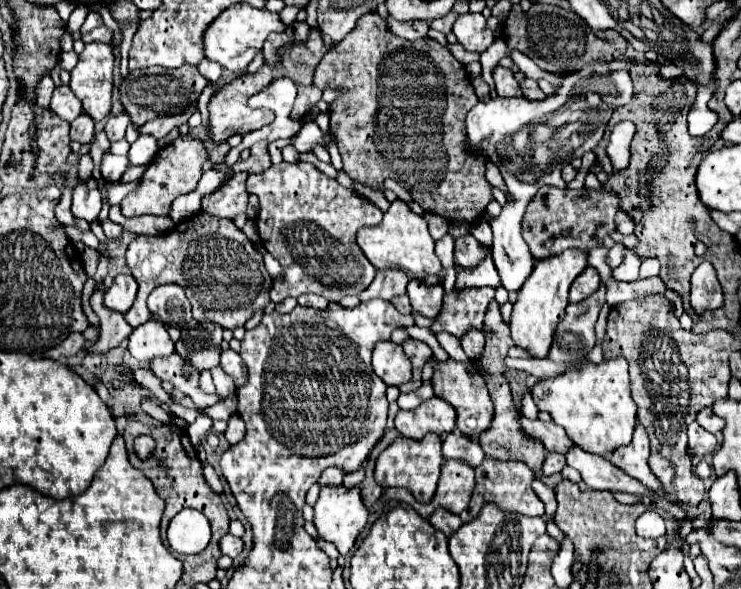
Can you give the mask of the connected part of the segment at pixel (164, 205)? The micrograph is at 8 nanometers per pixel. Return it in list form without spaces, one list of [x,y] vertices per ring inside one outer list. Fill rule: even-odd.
[[[181,135],[171,145],[161,149],[157,157],[151,161],[149,169],[143,175],[143,181],[137,191],[129,193],[123,201],[123,215],[125,217],[139,217],[139,215],[167,215],[173,199],[185,195],[197,187],[201,177],[201,167],[209,158],[209,152],[199,139],[191,139],[189,135]]]

